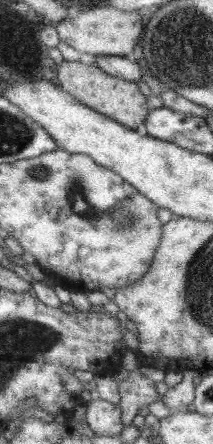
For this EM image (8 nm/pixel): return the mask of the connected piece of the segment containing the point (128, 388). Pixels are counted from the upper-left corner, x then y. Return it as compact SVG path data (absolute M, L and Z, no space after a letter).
M139 366L118 384L119 408L122 410L122 424L130 425L137 410L160 397L154 388L154 382L148 380L138 371Z

